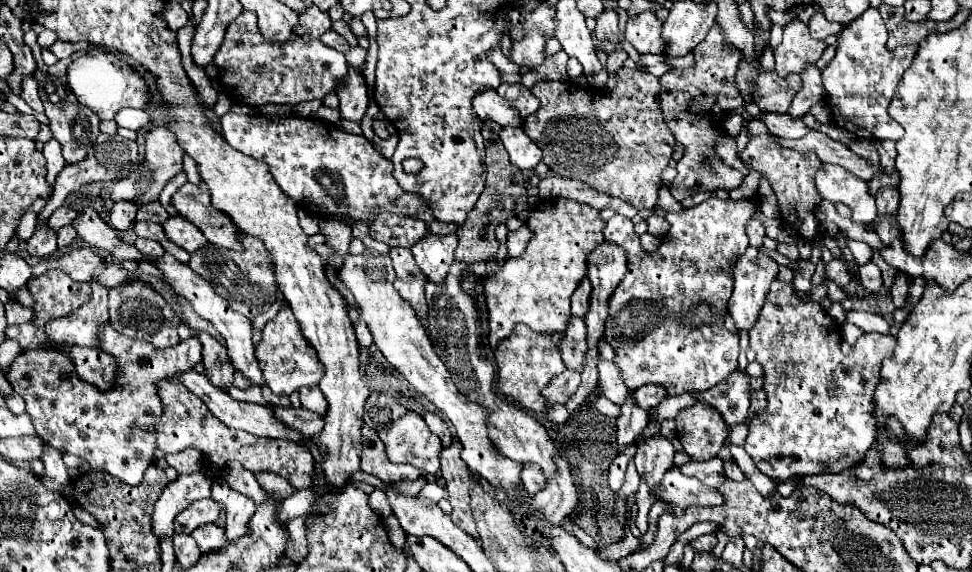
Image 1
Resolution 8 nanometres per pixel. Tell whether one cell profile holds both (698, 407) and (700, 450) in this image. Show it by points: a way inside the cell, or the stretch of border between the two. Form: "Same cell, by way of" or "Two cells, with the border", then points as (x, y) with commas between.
Same cell, by way of (695, 430)

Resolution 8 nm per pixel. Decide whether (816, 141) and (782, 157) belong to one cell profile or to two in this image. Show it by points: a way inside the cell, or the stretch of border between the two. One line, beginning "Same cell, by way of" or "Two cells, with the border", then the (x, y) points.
Two cells, with the border (770, 135), (774, 141), (777, 141), (785, 148), (790, 148), (800, 153), (815, 153), (816, 157), (819, 157), (823, 163)

